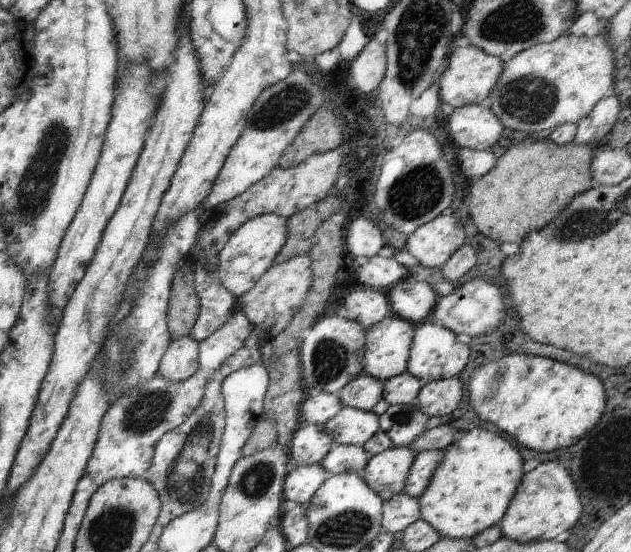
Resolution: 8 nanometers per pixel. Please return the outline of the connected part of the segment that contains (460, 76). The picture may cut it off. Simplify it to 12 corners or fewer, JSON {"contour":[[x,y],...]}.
{"contour":[[472,45],[453,47],[439,101],[482,103],[504,63]]}

